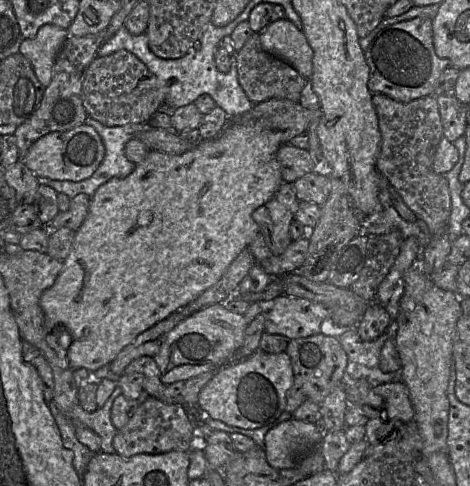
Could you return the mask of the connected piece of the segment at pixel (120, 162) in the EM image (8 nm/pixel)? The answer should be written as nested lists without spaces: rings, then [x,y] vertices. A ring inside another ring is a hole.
[[[87,117],[85,120],[85,123],[91,127],[93,127],[97,133],[100,135],[102,142],[104,144],[105,148],[105,155],[103,160],[101,161],[98,168],[95,170],[95,172],[92,174],[91,177],[88,179],[79,181],[79,182],[73,182],[73,181],[62,181],[62,180],[50,180],[50,179],[41,179],[42,183],[48,185],[49,187],[53,188],[57,193],[64,193],[67,196],[69,196],[70,199],[74,198],[76,195],[83,193],[87,194],[89,197],[92,197],[96,190],[109,181],[112,178],[119,178],[123,179],[129,176],[132,171],[135,168],[135,164],[126,157],[125,155],[125,146],[126,143],[132,139],[135,138],[135,136],[143,131],[150,130],[152,126],[147,123],[129,123],[122,126],[113,126],[108,127],[100,123],[99,121]]]

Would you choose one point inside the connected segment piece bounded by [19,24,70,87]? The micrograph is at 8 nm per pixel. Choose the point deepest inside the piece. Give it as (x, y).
(42, 50)

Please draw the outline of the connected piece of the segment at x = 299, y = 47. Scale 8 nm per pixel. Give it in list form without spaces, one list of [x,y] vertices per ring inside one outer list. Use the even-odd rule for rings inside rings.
[[[278,19],[270,22],[260,32],[260,42],[266,52],[290,64],[305,79],[310,79],[313,72],[313,50],[303,31],[299,30],[292,21]]]

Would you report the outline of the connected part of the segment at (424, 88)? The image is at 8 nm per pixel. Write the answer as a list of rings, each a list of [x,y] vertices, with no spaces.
[[[416,17],[398,22],[382,29],[371,41],[365,52],[365,59],[369,66],[368,89],[372,94],[383,94],[393,100],[409,103],[415,99],[434,95],[434,88],[442,72],[450,67],[448,59],[436,55],[433,42],[433,19]]]

